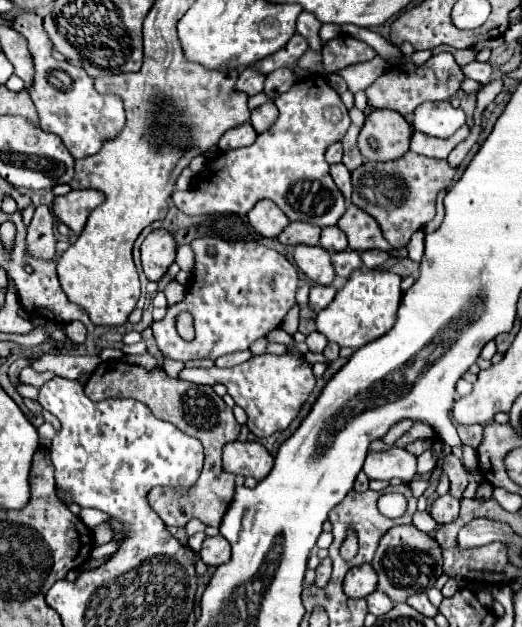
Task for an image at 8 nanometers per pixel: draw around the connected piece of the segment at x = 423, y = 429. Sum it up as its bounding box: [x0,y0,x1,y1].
[396,422,436,448]

